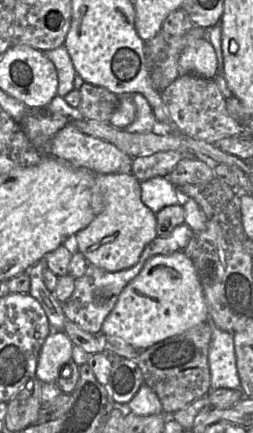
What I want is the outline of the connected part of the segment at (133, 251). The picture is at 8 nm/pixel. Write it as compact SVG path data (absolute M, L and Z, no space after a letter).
M131 173L96 174L95 180L104 198L104 209L86 228L74 234L77 251L85 257L88 265L94 265L107 272L122 271L134 266L146 245L157 237L156 214L143 204L140 182Z

